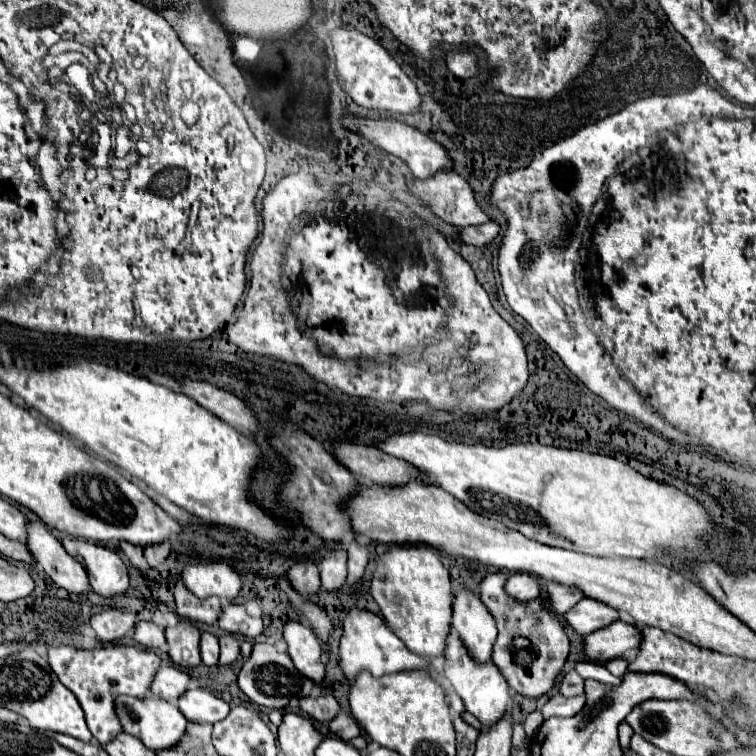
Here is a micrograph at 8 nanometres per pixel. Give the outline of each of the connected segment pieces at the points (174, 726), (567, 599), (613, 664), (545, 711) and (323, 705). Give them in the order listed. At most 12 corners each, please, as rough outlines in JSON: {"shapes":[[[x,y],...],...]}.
{"shapes":[[[118,696],[126,734],[150,750],[172,748],[188,720],[174,702]],[[548,584],[548,598],[556,616],[566,614],[582,592],[578,588]],[[626,658],[606,664],[610,674],[622,678],[628,670]],[[554,694],[542,716],[574,716],[584,708],[584,696]],[[332,694],[300,700],[308,718],[328,724],[340,712]]]}

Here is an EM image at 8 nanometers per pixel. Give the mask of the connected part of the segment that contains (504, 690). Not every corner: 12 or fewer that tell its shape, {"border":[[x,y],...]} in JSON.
{"border":[[450,632],[444,676],[484,728],[510,702],[492,660],[476,662]]}

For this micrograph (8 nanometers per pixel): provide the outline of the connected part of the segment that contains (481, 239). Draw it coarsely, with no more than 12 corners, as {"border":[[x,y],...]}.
{"border":[[496,222],[462,228],[460,240],[470,246],[490,244]]}

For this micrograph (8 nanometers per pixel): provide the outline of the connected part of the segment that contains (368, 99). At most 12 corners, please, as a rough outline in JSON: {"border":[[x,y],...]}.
{"border":[[336,28],[340,88],[360,106],[410,114],[414,82],[372,38]]}

